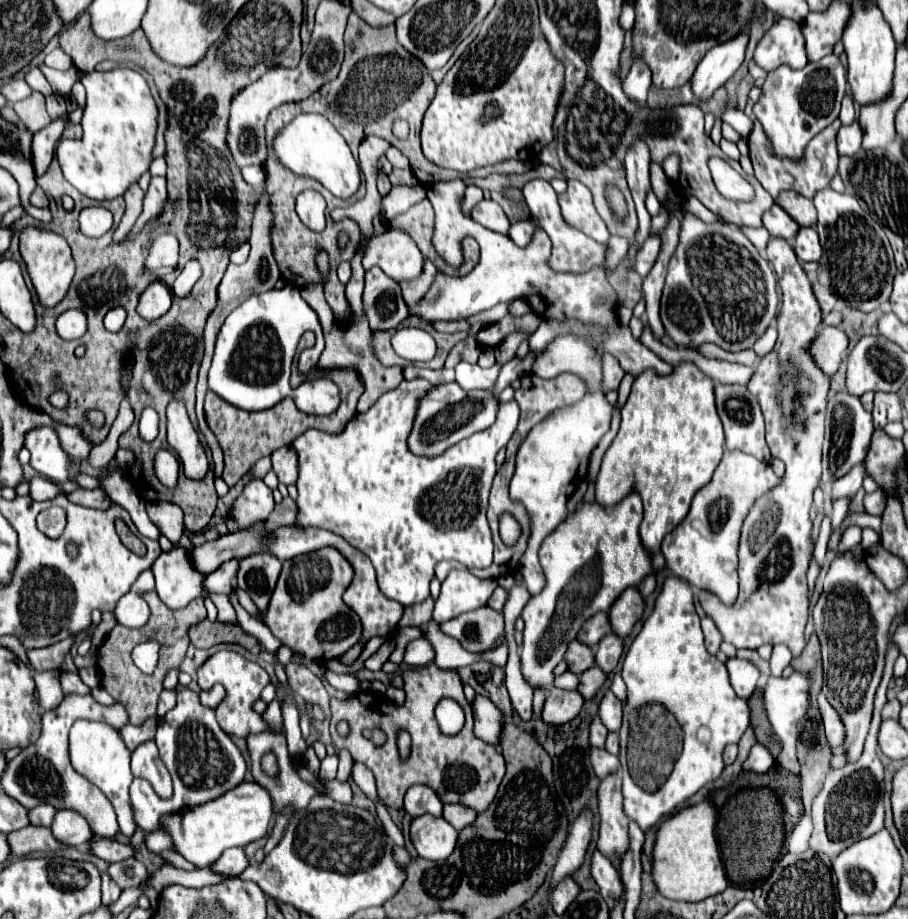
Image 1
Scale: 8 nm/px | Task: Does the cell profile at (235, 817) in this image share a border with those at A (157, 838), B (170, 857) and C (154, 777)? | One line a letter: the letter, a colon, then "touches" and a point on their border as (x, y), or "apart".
A: touches (171, 838)
B: touches (187, 859)
C: apart

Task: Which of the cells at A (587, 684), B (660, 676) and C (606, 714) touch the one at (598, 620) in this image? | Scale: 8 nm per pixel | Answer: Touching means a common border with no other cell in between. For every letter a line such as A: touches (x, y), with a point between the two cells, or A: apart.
A: apart
B: apart
C: apart

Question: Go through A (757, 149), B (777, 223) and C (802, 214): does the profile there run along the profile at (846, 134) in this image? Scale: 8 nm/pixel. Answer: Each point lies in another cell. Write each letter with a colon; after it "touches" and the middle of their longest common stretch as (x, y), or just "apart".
A: touches (836, 140)
B: apart
C: apart

